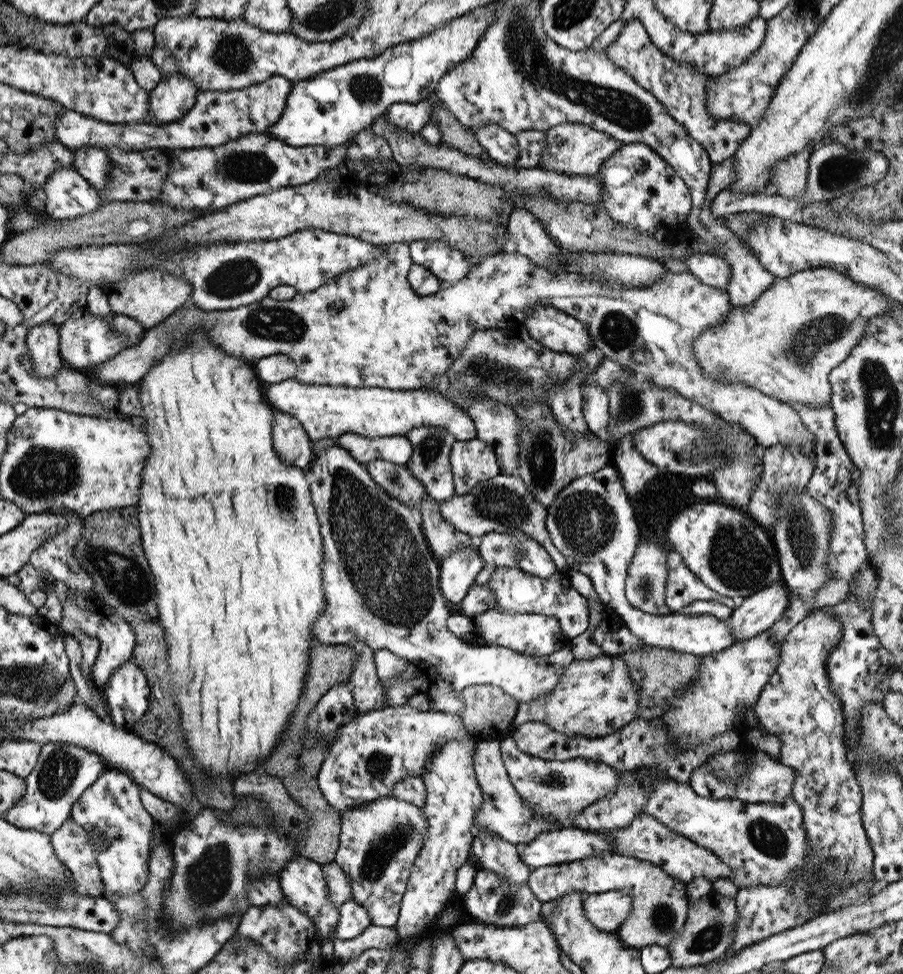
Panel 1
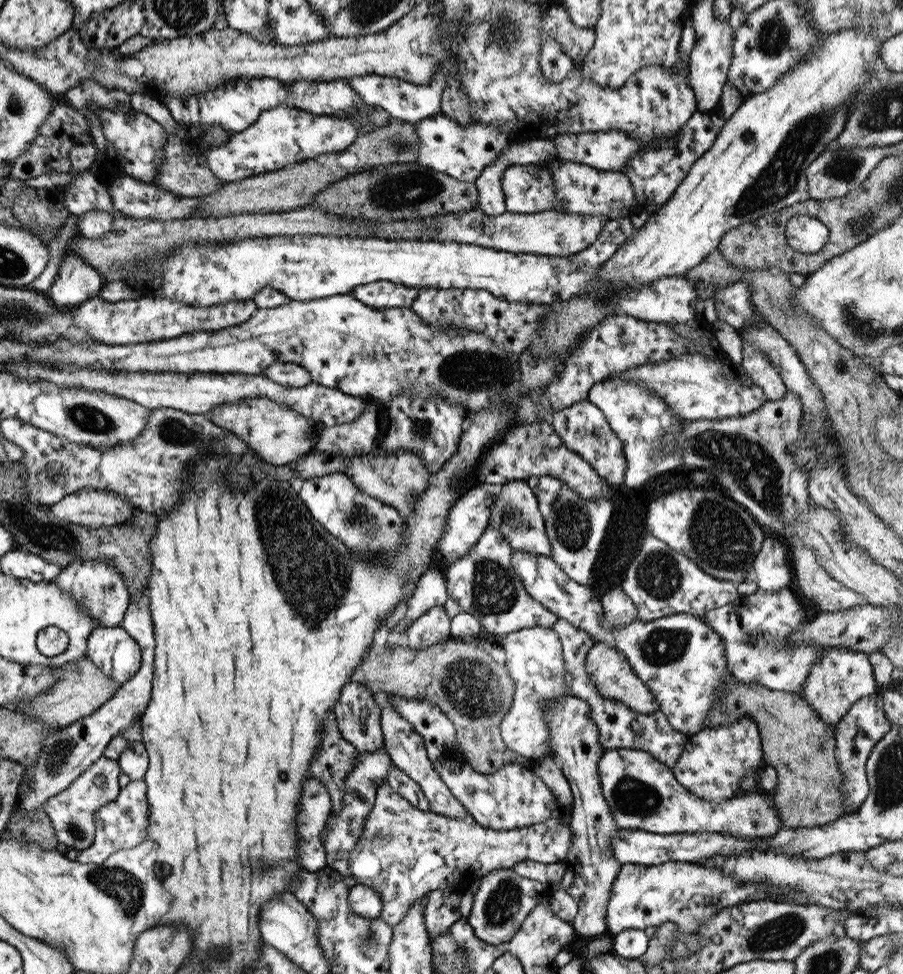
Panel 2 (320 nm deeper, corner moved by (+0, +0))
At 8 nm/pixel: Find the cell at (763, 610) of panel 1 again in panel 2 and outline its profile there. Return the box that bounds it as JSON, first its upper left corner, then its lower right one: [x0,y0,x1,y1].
[751,532,792,592]

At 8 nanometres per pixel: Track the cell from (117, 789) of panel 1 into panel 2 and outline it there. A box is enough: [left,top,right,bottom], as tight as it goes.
[42,758,124,850]

